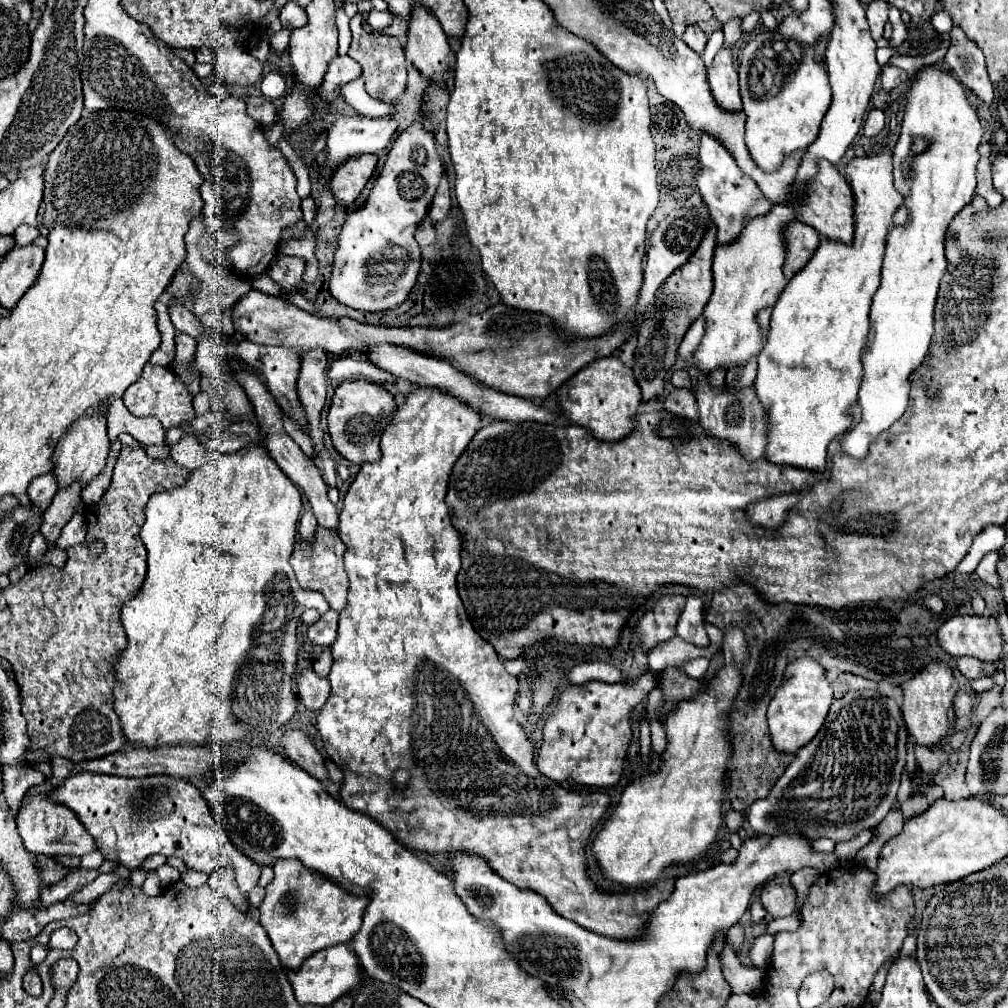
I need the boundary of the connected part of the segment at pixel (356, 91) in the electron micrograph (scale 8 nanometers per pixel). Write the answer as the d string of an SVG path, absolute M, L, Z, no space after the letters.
M355 78L353 82L345 84L341 88L341 98L351 104L361 116L373 116L373 118L381 118L381 116L393 116L397 114L399 106L397 104L389 104L389 102L381 102L371 98L365 92L365 84L363 78Z

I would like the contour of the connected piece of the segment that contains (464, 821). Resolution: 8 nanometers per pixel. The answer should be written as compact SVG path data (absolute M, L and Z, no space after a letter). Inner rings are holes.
M411 386L411 390L405 394L403 404L397 406L395 416L391 418L387 430L381 436L381 460L373 464L363 464L357 478L349 486L345 494L345 506L339 514L339 538L347 546L345 550L345 570L349 576L349 602L345 610L339 616L339 636L335 644L331 646L331 656L333 656L333 666L329 672L329 682L331 682L331 696L327 704L321 708L317 714L317 730L325 742L325 750L331 756L331 760L343 770L345 774L345 784L341 786L341 800L345 806L363 812L371 816L375 822L385 826L401 844L411 846L413 850L423 850L423 852L453 852L453 850L467 850L483 856L489 866L507 882L519 886L519 888L529 888L537 894L541 894L551 908L567 918L577 922L579 926L603 934L603 936L613 936L617 940L633 940L641 938L645 932L645 926L653 914L653 910L669 898L675 886L675 878L661 878L655 884L649 886L649 898L645 898L647 888L641 892L627 892L627 894L605 894L597 888L597 884L589 878L587 874L587 856L585 848L587 842L591 840L595 824L605 816L607 808L611 806L611 798L605 792L591 792L587 796L575 794L565 790L561 784L545 778L537 766L535 766L535 740L525 732L525 728L515 720L515 698L519 692L519 680L511 674L507 674L501 658L493 650L489 642L485 642L471 626L467 612L463 608L463 602L457 594L457 572L461 568L461 534L451 526L451 516L449 508L445 504L445 492L447 492L447 482L451 468L455 460L461 456L461 452L467 448L475 432L481 428L481 418L463 402L457 398L433 390L433 388L417 388ZM397 768L409 770L411 772L411 788L407 792L393 792L391 790L391 776Z

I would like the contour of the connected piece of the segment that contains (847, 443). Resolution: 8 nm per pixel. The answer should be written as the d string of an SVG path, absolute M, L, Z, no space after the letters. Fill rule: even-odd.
M923 66L917 76L913 78L911 82L911 88L907 90L907 96L905 96L905 116L903 116L903 122L901 122L901 134L899 134L899 140L897 140L897 146L895 146L895 186L897 190L905 196L905 206L909 208L909 220L907 224L903 226L895 226L889 236L887 236L887 252L885 252L885 258L883 258L883 270L881 270L881 286L873 298L873 306L871 306L871 330L869 330L869 342L863 350L863 370L865 370L865 376L863 376L863 382L861 382L861 390L859 390L859 406L863 410L863 416L861 416L861 422L853 428L853 430L847 430L843 436L841 436L841 446L843 446L843 452L847 452L849 456L855 456L855 458L863 458L867 456L867 450L871 446L871 442L877 438L877 434L881 434L883 430L887 430L897 418L903 416L907 404L909 404L909 374L923 362L925 354L927 354L927 348L929 348L929 342L931 342L931 336L933 336L933 308L935 308L935 298L937 298L937 290L939 290L939 282L945 274L945 268L947 268L947 260L945 260L945 232L947 232L947 226L949 222L955 218L955 214L965 208L971 198L973 198L973 192L975 192L975 168L977 168L977 162L979 162L979 152L977 152L977 146L981 142L981 136L983 136L983 128L979 124L979 118L975 114L975 110L971 108L967 96L965 96L965 90L963 86L953 78L953 74L949 74L947 70L939 68L939 66ZM915 136L923 136L929 140L929 150L925 150L923 154L915 156L913 164L911 164L911 174L909 178L903 178L901 174L901 162L907 158L909 150L911 150L911 140Z

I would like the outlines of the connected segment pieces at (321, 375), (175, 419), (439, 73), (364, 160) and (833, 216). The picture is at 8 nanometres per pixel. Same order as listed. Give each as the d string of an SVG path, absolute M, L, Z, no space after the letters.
M309 350L301 362L301 372L297 380L299 400L307 412L307 430L315 448L323 448L323 430L319 426L319 414L325 404L327 392L327 354L323 350Z
M145 364L143 376L129 386L129 394L125 396L125 404L129 406L129 412L133 416L155 416L165 430L177 428L183 422L191 422L195 418L195 410L191 402L193 396L187 392L181 380L171 370L153 364Z
M413 8L405 44L407 60L433 84L445 84L449 72L449 38L437 18L425 8Z
M361 154L357 158L349 158L349 162L341 162L337 170L333 170L333 178L329 180L331 194L345 206L351 206L357 196L363 192L367 180L375 172L377 156Z
M821 160L817 178L805 186L805 202L797 206L797 220L813 226L821 236L839 240L845 244L851 244L853 238L853 192L847 186L847 180L837 172L837 168L831 162Z

